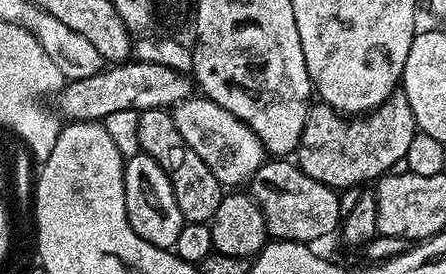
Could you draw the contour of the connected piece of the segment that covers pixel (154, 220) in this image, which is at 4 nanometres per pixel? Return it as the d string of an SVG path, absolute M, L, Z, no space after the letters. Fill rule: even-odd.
M142 151L126 158L123 174L125 175L125 211L129 227L133 227L137 236L153 243L158 249L174 250L177 235L181 235L181 227L185 222L181 215L181 207L177 207L177 199L169 175L159 166L157 159Z

